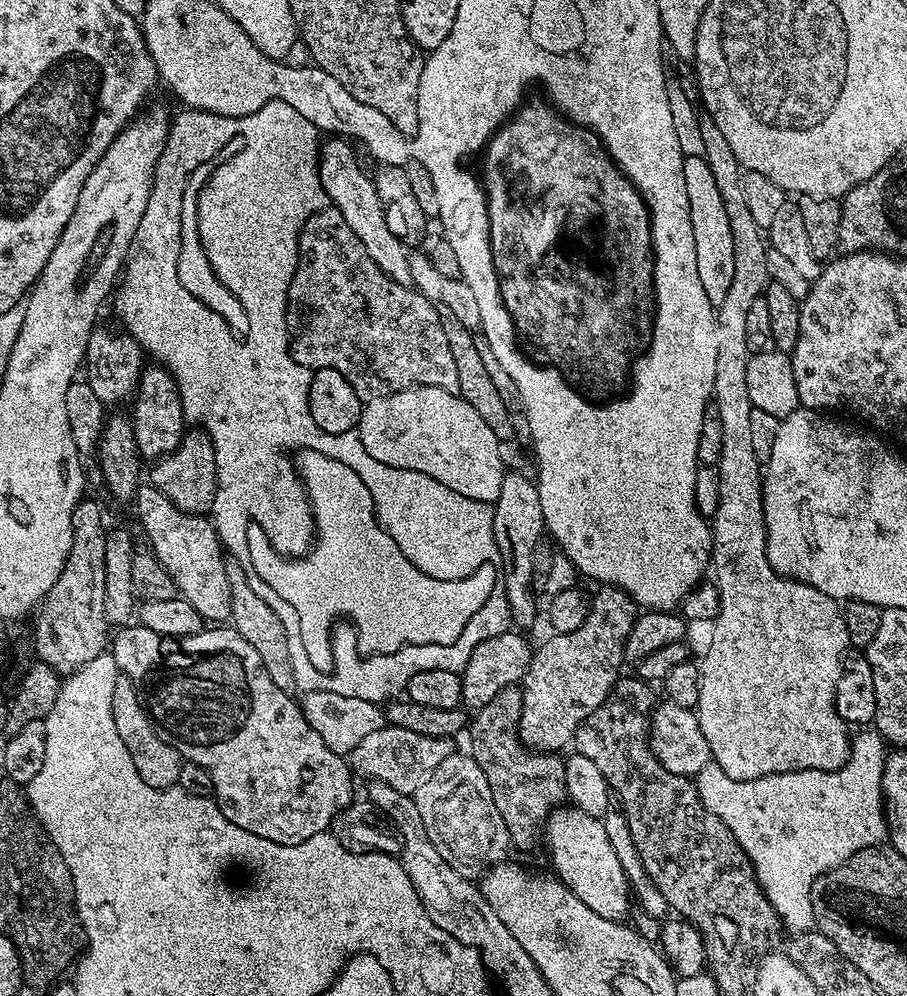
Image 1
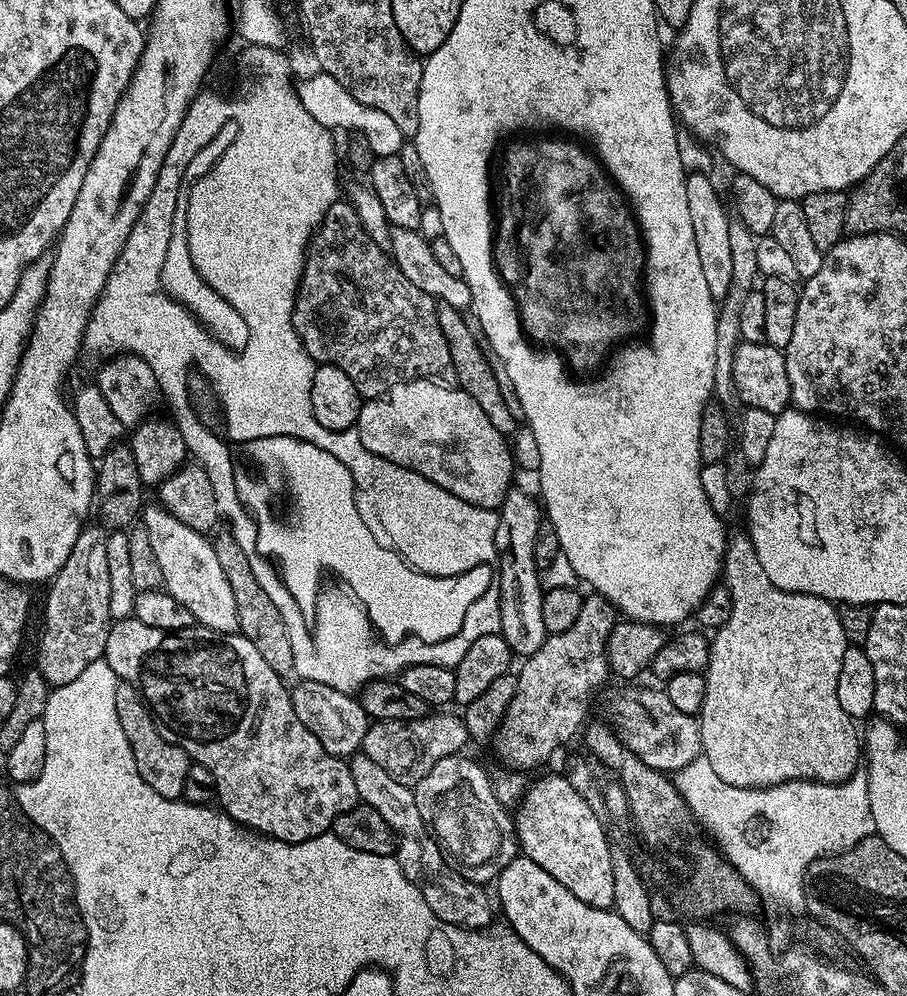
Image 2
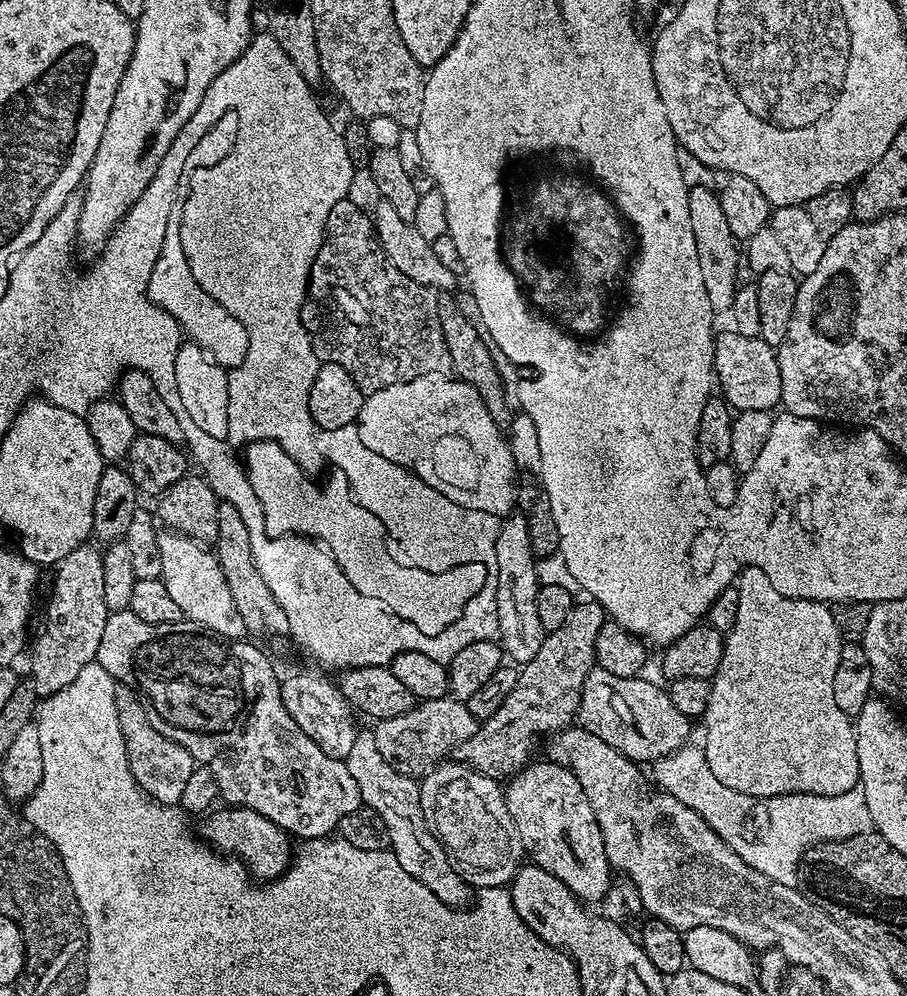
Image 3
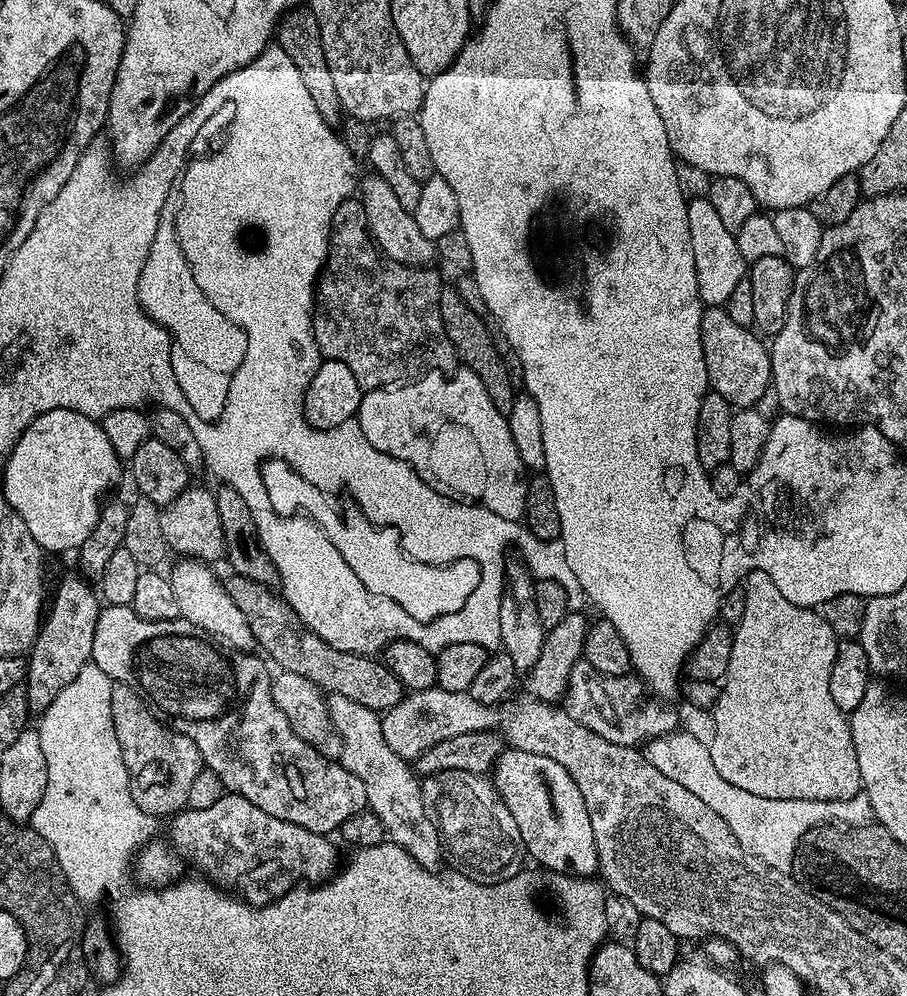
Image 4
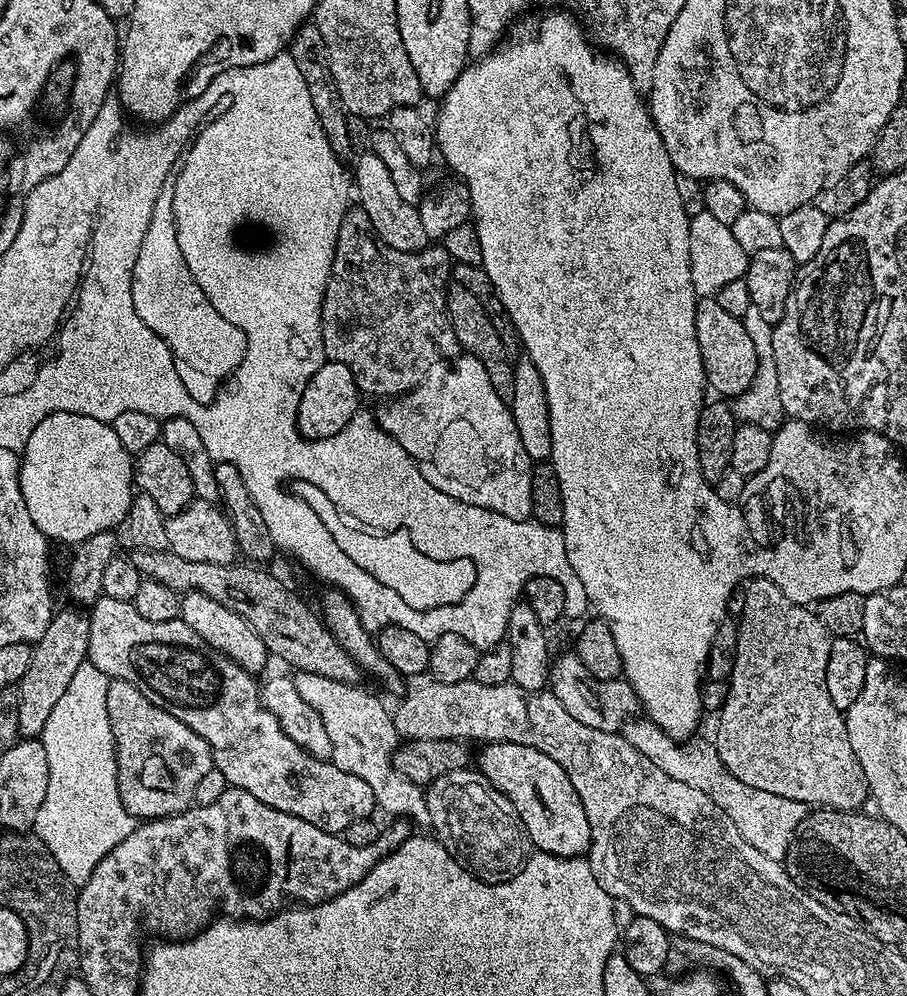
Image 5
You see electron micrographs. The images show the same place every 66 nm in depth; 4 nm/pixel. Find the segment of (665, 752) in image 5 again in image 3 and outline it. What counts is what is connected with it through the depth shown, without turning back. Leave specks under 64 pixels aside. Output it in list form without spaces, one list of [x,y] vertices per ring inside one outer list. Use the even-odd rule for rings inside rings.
[[[692,747],[679,748],[674,754],[651,761],[651,779],[663,791],[678,798],[678,802],[682,802],[684,806],[690,806],[698,815],[706,818],[708,825],[724,839],[730,846],[730,850],[734,850],[734,854],[738,854],[738,858],[742,858],[742,862],[746,862],[746,866],[754,866],[754,870],[766,874],[766,878],[774,882],[795,885],[800,871],[800,859],[803,858],[804,851],[811,848],[812,845],[825,844],[827,840],[845,840],[872,828],[870,806],[866,806],[866,794],[859,786],[846,790],[846,794],[834,794],[833,796],[822,794],[751,796],[742,794],[738,790],[730,790],[730,786],[722,786],[722,782],[718,782],[718,777],[710,770],[710,762],[706,762],[703,747]]]

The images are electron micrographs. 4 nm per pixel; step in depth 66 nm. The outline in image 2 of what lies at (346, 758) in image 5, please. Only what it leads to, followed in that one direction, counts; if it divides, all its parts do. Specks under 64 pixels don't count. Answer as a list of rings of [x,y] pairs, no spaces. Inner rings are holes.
[[[353,755],[350,767],[360,800],[374,806],[374,810],[378,810],[378,814],[386,818],[386,822],[392,828],[393,837],[398,841],[394,855],[400,861],[400,869],[419,886],[422,898],[426,898],[430,910],[434,910],[437,918],[447,924],[456,924],[459,928],[469,930],[487,929],[488,923],[492,920],[493,897],[488,897],[484,893],[485,885],[462,878],[446,862],[435,838],[428,833],[428,827],[422,822],[422,814],[418,814],[415,791],[409,785],[398,782],[390,774],[386,774],[386,770],[378,766],[378,762],[370,762],[366,755]]]

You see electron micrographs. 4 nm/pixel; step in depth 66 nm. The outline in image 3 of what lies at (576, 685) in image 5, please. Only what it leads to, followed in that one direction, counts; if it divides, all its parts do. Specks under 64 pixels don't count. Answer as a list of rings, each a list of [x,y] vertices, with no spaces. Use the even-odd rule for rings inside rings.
[[[593,666],[586,674],[586,682],[582,682],[582,698],[576,711],[579,727],[598,734],[606,746],[614,746],[618,754],[637,762],[651,762],[685,747],[693,724],[670,702],[667,687],[659,688],[654,681],[644,679],[643,675],[618,678],[610,670]]]

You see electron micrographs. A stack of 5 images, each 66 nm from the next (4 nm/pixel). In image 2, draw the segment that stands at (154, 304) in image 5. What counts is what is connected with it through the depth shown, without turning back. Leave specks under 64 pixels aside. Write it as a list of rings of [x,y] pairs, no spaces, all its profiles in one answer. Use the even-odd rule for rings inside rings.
[[[180,198],[180,202],[175,202],[172,208],[171,223],[168,224],[168,238],[172,238],[170,254],[166,260],[166,270],[164,270],[164,280],[170,289],[172,296],[182,298],[184,311],[194,315],[196,323],[201,327],[201,331],[208,336],[212,344],[219,344],[220,348],[227,349],[228,354],[246,354],[246,326],[244,322],[232,312],[232,302],[222,294],[216,292],[215,288],[206,286],[204,277],[200,276],[200,268],[194,260],[194,248],[192,248],[192,224],[190,224],[190,214],[184,216],[184,204],[186,200]]]

